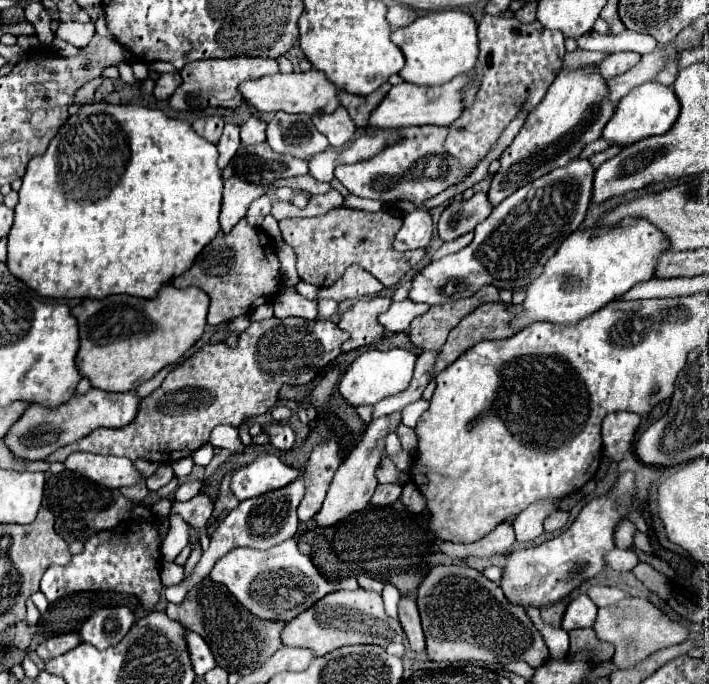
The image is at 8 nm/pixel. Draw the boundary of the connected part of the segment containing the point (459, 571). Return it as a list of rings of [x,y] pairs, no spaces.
[[[452,564],[432,568],[422,580],[416,602],[426,636],[426,654],[434,662],[482,660],[504,666],[514,660],[524,660],[532,668],[538,668],[550,656],[528,614],[512,604],[496,582],[470,566]]]

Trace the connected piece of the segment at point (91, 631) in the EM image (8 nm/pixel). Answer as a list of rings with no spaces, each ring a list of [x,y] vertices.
[[[126,606],[100,608],[90,620],[86,620],[86,624],[82,624],[80,640],[92,644],[98,650],[106,650],[110,646],[116,646],[122,636],[128,634],[132,624],[134,616]]]

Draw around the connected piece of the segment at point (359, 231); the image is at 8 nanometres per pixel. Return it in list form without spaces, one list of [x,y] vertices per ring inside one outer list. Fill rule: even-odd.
[[[334,208],[316,218],[280,220],[282,238],[294,248],[298,256],[296,268],[300,278],[318,288],[334,284],[338,278],[342,278],[344,270],[352,264],[358,264],[370,274],[374,274],[386,288],[394,288],[406,276],[406,272],[414,268],[426,254],[424,250],[410,250],[404,254],[394,252],[392,242],[400,226],[402,226],[402,218],[396,218],[386,210],[362,212],[350,208]]]

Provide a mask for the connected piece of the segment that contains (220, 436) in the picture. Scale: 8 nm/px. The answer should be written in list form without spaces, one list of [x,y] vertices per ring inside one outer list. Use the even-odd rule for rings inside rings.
[[[232,426],[214,428],[210,436],[210,444],[214,444],[216,448],[226,448],[232,454],[242,454],[246,448],[238,436],[238,428],[232,428]]]

